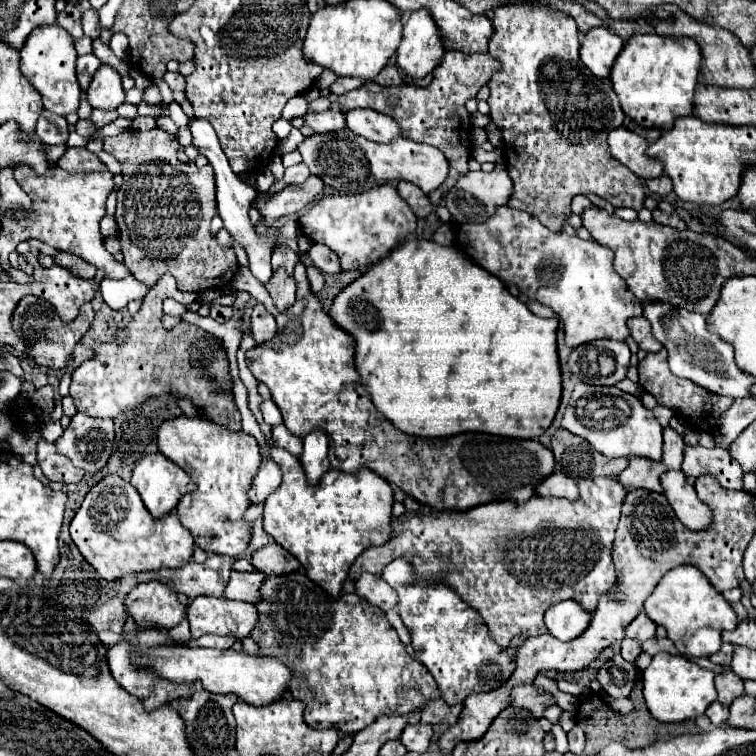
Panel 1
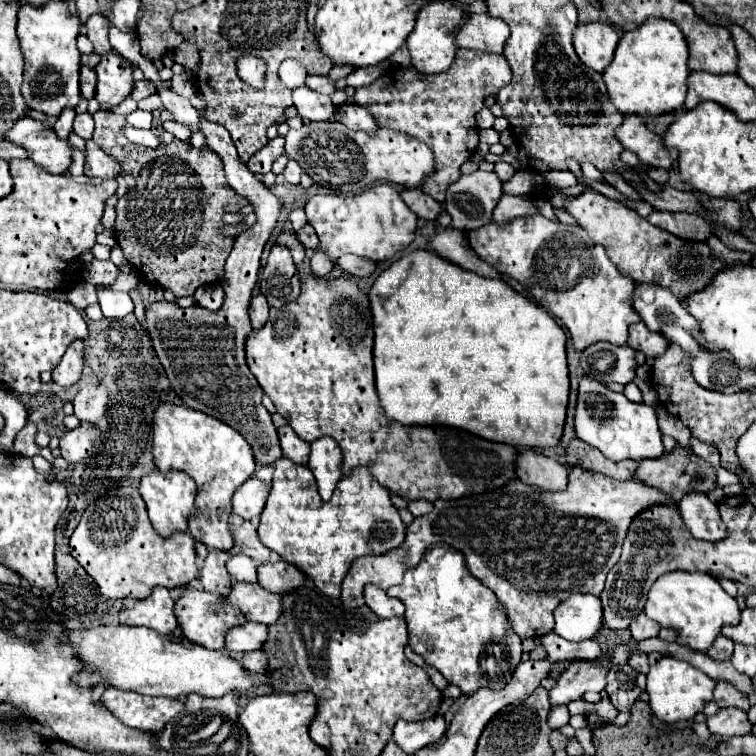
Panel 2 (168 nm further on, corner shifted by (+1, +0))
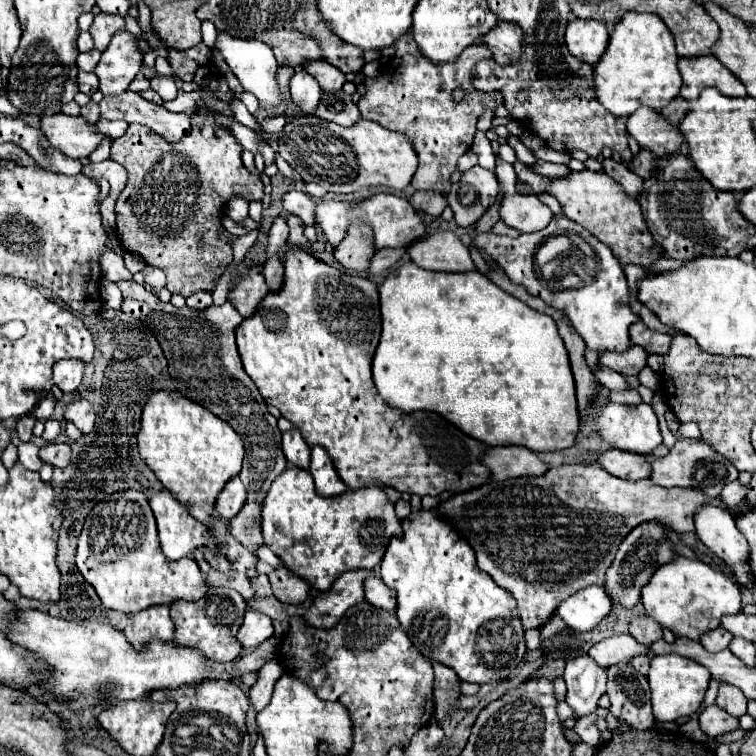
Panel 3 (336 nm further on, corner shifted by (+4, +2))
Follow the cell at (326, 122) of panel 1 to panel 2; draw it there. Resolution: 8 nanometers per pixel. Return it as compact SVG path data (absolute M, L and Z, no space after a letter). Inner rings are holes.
M298 86L294 90L294 106L304 120L330 120L336 112L330 96L318 94L308 86Z

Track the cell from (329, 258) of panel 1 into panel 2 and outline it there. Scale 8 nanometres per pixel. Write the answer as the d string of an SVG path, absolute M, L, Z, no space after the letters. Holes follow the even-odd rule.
M344 254L338 260L338 264L350 276L370 276L378 266L378 262L374 262L374 260L364 260L364 258L352 256L352 254Z

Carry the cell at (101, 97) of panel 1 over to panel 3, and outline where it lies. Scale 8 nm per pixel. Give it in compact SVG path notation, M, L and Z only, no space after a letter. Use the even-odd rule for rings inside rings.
M127 30L117 32L95 68L99 90L105 96L121 94L141 70L143 54L137 50L137 38Z

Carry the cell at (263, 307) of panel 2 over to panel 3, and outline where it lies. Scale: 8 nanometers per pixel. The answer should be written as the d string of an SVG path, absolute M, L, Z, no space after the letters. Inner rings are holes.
M251 268L247 270L237 284L229 292L229 300L237 308L237 312L243 318L251 318L259 306L259 302L269 294L265 278L261 274L261 268Z

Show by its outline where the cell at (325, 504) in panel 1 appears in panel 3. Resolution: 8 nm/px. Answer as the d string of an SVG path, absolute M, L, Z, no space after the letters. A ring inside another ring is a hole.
M289 466L269 488L263 508L261 508L261 532L265 544L283 560L283 564L303 580L307 580L313 588L327 592L339 574L355 568L375 568L379 566L387 544L391 538L401 536L401 520L395 516L393 504L387 500L385 492L377 486L363 486L357 490L347 490L337 496L319 496L315 492L313 478L307 470L297 466Z

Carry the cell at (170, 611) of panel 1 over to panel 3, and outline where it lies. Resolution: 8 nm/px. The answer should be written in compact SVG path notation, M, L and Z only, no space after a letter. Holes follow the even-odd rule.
M149 606L149 610L131 614L127 618L123 634L129 642L133 642L137 650L153 638L171 642L175 630L173 630L173 620L169 616L169 606Z

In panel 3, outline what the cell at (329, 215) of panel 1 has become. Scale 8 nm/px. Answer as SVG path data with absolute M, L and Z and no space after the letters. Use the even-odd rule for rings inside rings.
M373 194L369 198L359 200L343 200L343 202L317 202L315 206L315 226L321 228L325 242L329 242L333 248L339 246L339 242L349 232L349 226L353 222L365 222L373 230L373 242L375 250L383 248L407 248L415 240L419 240L425 234L425 224L421 216L413 210L413 206L395 194Z

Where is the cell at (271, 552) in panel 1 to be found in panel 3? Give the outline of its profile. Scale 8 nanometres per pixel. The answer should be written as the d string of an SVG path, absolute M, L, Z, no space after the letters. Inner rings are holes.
M279 566L269 574L269 582L273 588L273 594L287 604L301 604L307 598L309 592L309 584L299 578L297 574L293 574L289 568Z

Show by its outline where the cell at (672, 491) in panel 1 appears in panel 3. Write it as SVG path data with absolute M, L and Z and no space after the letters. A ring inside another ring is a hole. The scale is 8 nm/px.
M713 504L697 506L695 532L699 540L713 554L717 554L723 562L727 562L733 568L733 574L741 584L751 586L755 582L747 566L749 544L745 536L737 530L735 520L727 508L713 506Z

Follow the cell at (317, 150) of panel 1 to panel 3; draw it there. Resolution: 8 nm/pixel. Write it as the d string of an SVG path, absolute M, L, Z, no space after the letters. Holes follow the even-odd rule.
M295 116L285 124L277 142L277 152L305 182L317 182L327 192L335 194L353 194L363 186L389 186L393 190L403 190L409 186L417 170L417 152L413 150L409 136L385 130L371 120L359 120L351 128L343 128L317 116Z

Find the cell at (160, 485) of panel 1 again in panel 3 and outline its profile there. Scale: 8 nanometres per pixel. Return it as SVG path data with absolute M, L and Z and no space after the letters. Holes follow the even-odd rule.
M159 490L159 492L153 492L149 496L149 504L151 504L151 510L155 514L155 520L157 520L157 528L159 528L159 540L161 540L161 548L163 548L163 554L169 558L169 560L179 560L183 556L193 556L193 550L199 548L199 546L209 546L209 548L215 548L217 546L217 538L209 532L209 528L205 524L201 524L199 520L195 520L191 514L189 514L189 508L179 502L175 498L175 494L171 494L169 490Z

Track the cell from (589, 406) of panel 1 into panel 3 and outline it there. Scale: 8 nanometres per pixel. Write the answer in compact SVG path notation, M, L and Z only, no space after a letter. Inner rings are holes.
M599 384L589 412L593 414L593 424L595 424L595 430L601 436L601 440L605 440L607 444L611 444L617 450L651 456L653 450L657 446L661 446L661 432L659 432L657 416L649 404L639 404L639 406L615 404L609 400L609 390Z

